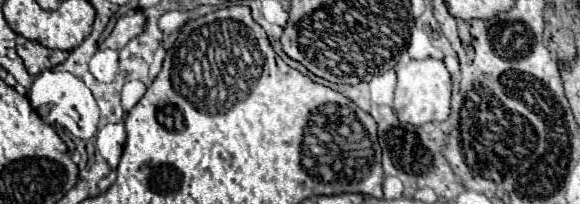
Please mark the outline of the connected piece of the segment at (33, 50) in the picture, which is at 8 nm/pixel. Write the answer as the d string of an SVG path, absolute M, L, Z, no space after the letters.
M20 41L16 47L16 53L24 61L24 67L30 75L38 75L38 71L52 69L52 67L64 63L64 59L66 59L64 51L42 47L36 41Z

